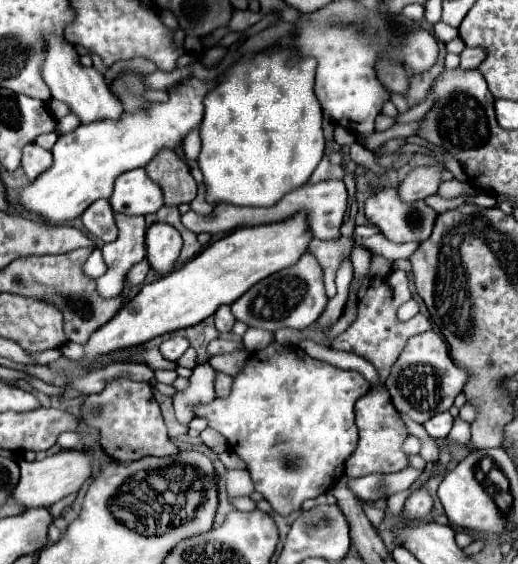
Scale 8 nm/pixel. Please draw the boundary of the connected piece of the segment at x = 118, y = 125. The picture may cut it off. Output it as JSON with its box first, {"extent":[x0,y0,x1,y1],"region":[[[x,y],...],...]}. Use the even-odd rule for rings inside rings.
{"extent":[18,79,216,223],"region":[[[188,79],[168,95],[166,103],[152,103],[150,109],[122,115],[118,121],[98,121],[80,125],[76,131],[58,137],[52,165],[18,193],[18,205],[30,213],[42,215],[48,223],[64,223],[80,217],[96,199],[110,197],[114,179],[130,169],[144,167],[162,147],[176,149],[188,131],[202,121],[202,99],[216,85],[214,81]]]}

